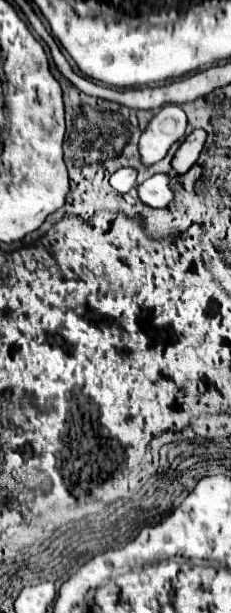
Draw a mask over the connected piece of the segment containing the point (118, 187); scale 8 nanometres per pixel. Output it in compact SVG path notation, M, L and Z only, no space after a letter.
M120 168L118 172L114 172L110 176L110 186L120 194L130 192L134 188L134 184L136 184L136 172L132 168Z

